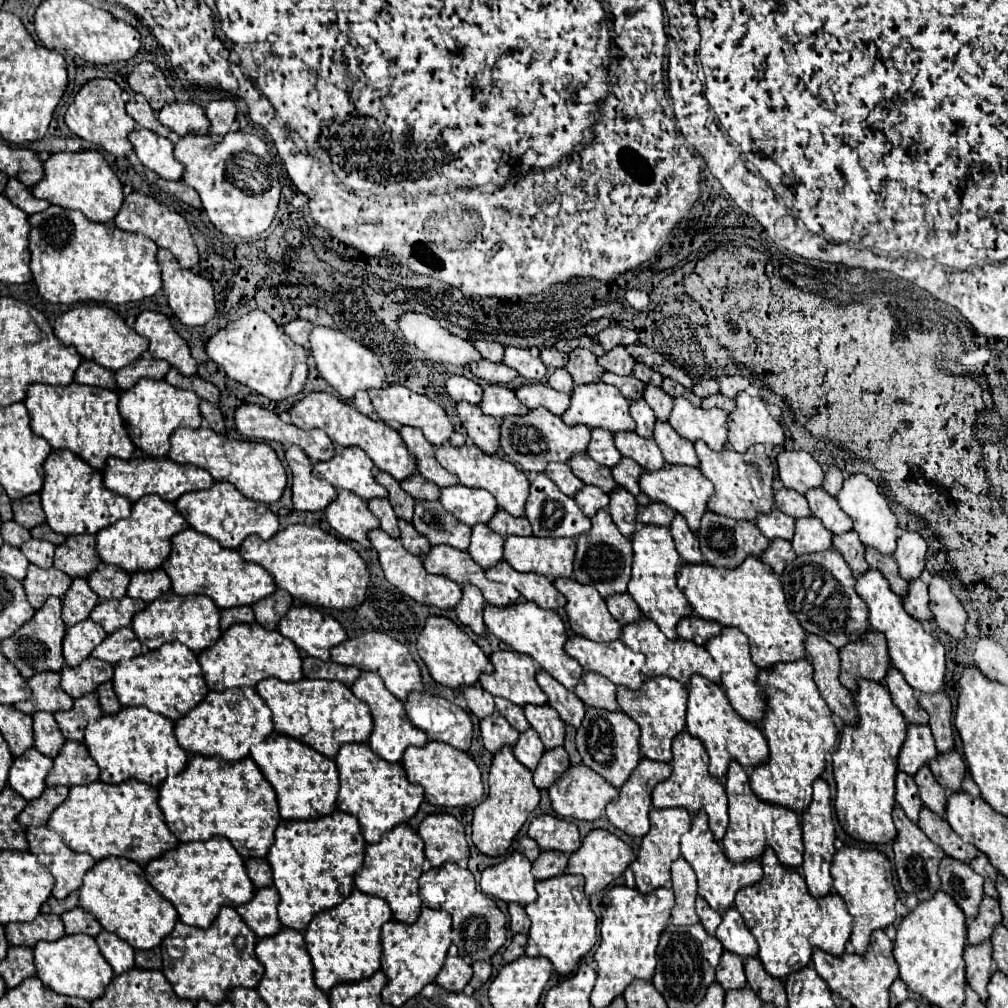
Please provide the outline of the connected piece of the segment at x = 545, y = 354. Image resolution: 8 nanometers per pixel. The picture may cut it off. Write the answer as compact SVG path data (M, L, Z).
M547 347L547 349L541 349L541 361L549 367L549 369L555 369L555 367L563 367L567 363L567 353L563 351L557 351L555 347Z

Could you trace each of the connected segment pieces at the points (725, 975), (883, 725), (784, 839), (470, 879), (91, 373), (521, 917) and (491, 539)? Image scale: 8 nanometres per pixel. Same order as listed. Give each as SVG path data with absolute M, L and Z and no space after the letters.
M723 951L721 963L717 967L717 981L725 991L739 989L745 985L745 973L743 973L743 959L739 959L731 951Z
M869 679L857 681L857 723L839 729L839 745L833 751L833 773L837 783L835 811L841 827L855 839L887 843L895 837L891 809L895 805L897 755L907 735L907 721L895 709L887 687Z
M731 761L725 775L725 791L729 797L729 827L723 837L723 849L729 861L741 863L747 859L759 859L765 847L773 847L779 861L787 867L799 867L803 861L803 841L799 815L781 805L771 805L761 801L749 787L749 777L745 769Z
M443 863L441 867L431 867L419 879L419 885L439 883L447 895L447 901L439 905L439 909L447 911L453 917L453 943L459 947L459 955L471 961L489 961L497 949L501 949L507 941L505 935L505 915L495 905L491 897L487 897L475 883L475 877L469 869L457 863Z
M83 359L81 365L75 371L75 381L83 385L93 385L93 387L103 387L103 389L115 389L115 379L113 371L107 367L101 367L95 361Z
M509 903L509 925L513 933L525 933L529 931L529 917L525 909L517 903Z
M477 523L471 527L471 545L469 555L483 567L489 569L491 565L499 563L503 559L503 537L499 533L493 533L487 525Z

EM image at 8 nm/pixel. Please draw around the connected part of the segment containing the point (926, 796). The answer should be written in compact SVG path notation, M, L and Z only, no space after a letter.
M923 765L923 767L915 773L913 779L915 779L917 787L919 787L919 797L921 797L923 805L927 805L933 813L937 813L937 815L943 817L947 793L945 793L945 789L935 781L931 769L929 769L927 765Z

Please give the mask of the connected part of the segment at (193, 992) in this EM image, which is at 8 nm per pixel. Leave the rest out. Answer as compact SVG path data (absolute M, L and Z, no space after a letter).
M221 907L217 919L211 927L191 927L177 921L173 937L181 937L185 943L185 951L179 959L173 959L167 949L163 949L163 975L171 983L173 991L181 999L205 999L209 1003L223 1001L223 993L231 987L255 987L263 977L263 965L257 961L255 949L255 933L247 929L239 913L231 907Z

